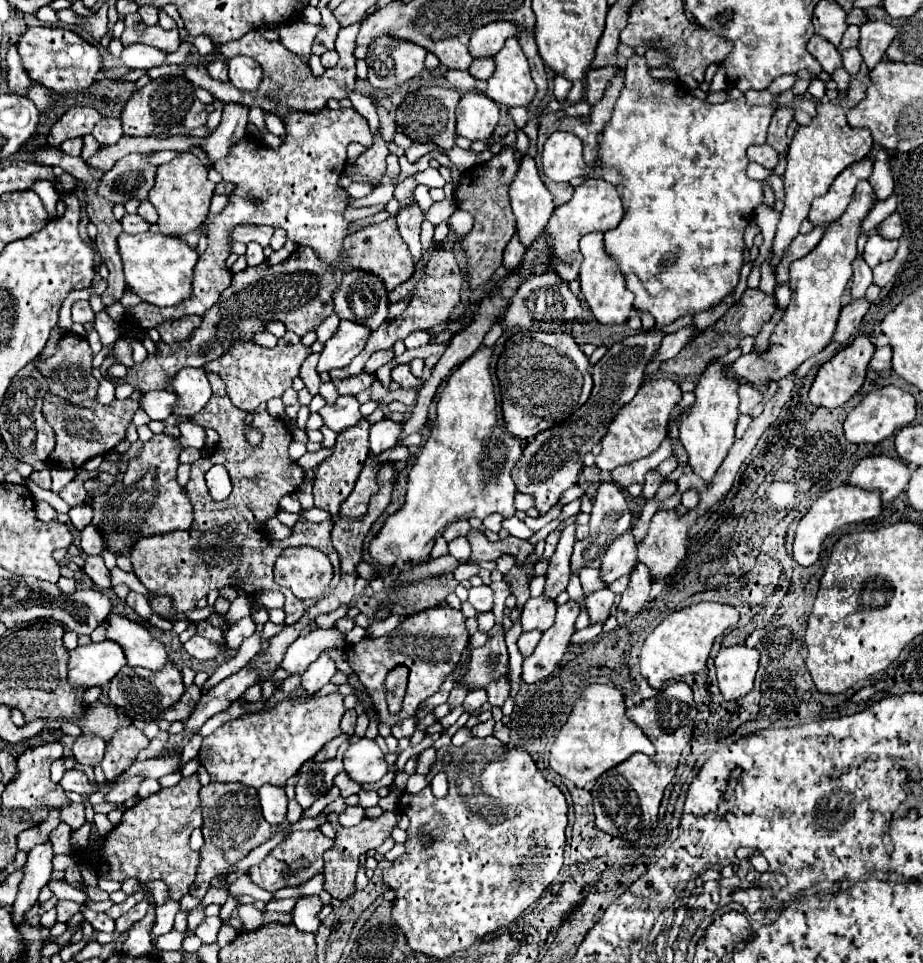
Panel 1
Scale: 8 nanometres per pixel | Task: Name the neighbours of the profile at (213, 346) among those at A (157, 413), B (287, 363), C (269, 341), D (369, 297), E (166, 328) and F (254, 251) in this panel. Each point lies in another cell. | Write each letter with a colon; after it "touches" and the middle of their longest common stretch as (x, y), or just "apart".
A: touches (154, 389)
B: touches (225, 351)
C: touches (255, 333)
D: touches (335, 289)
E: touches (182, 339)
F: touches (257, 265)

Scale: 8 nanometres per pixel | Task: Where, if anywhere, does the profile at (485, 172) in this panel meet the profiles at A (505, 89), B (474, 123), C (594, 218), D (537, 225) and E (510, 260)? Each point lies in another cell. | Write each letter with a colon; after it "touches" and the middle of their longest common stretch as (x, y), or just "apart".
A: apart
B: apart
C: apart
D: touches (510, 201)
E: touches (504, 250)

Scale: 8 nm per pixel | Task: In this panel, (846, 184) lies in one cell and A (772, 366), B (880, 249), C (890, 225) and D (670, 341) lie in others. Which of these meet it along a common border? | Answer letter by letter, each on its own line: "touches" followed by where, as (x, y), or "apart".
A: touches (848, 202)
B: apart
C: apart
D: apart

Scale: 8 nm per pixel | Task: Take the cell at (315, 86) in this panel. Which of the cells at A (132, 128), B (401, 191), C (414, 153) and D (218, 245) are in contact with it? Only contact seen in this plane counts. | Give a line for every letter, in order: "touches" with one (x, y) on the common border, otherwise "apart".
A: touches (189, 80)
B: apart
C: apart
D: touches (304, 110)

